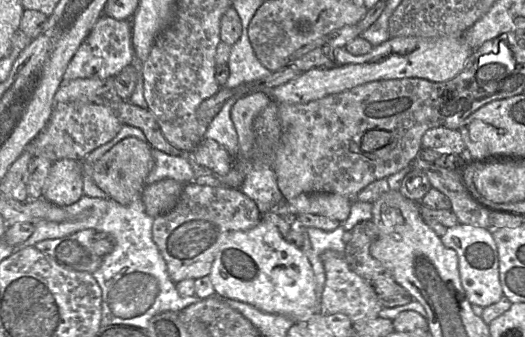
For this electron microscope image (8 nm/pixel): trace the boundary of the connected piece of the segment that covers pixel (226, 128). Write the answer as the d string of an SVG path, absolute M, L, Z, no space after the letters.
M236 97L229 98L212 122L207 126L204 138L213 139L223 145L234 158L238 156L238 134L231 119L231 110Z

